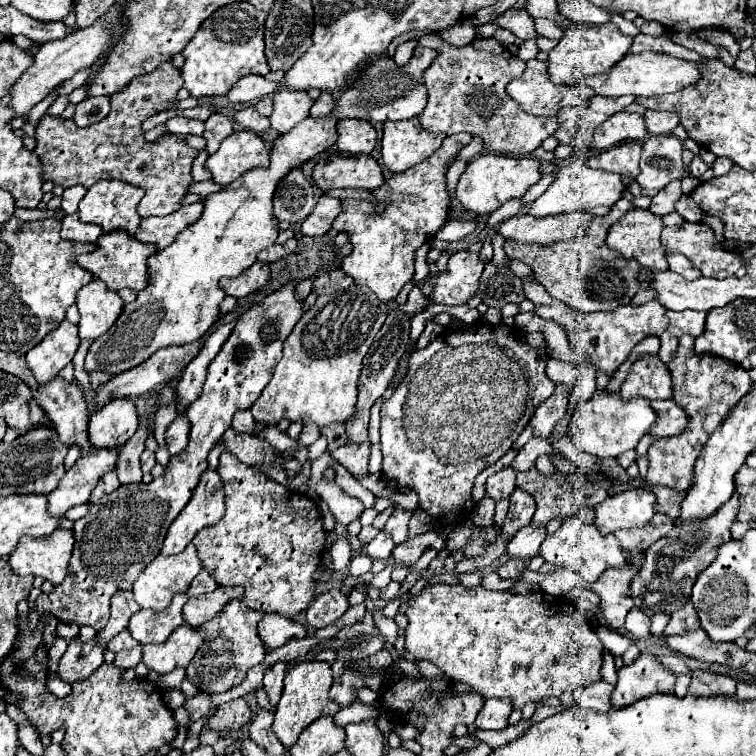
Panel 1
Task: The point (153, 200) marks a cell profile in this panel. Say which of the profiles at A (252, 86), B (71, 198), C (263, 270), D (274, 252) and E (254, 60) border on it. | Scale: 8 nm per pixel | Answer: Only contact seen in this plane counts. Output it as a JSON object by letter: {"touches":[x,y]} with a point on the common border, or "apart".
{"A":"apart","B":{"touches":[76,184]},"C":"apart","D":"apart","E":{"touches":[182,78]}}

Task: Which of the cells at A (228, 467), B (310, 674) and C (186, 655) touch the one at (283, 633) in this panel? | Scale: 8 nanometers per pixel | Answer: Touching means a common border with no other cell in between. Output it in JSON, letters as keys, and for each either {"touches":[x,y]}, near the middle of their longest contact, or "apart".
{"A":{"touches":[280,614]},"B":"apart","C":"apart"}

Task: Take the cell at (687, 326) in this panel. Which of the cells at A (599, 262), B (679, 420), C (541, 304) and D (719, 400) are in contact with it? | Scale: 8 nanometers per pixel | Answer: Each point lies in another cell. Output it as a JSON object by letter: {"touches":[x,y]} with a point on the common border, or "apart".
{"A":"apart","B":"apart","C":{"touches":[667,318]},"D":{"touches":[687,334]}}

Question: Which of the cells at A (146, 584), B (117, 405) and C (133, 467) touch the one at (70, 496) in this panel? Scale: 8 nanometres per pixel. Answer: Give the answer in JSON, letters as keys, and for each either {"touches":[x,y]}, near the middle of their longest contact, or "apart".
{"A":"apart","B":{"touches":[107,447]},"C":{"touches":[118,458]}}

